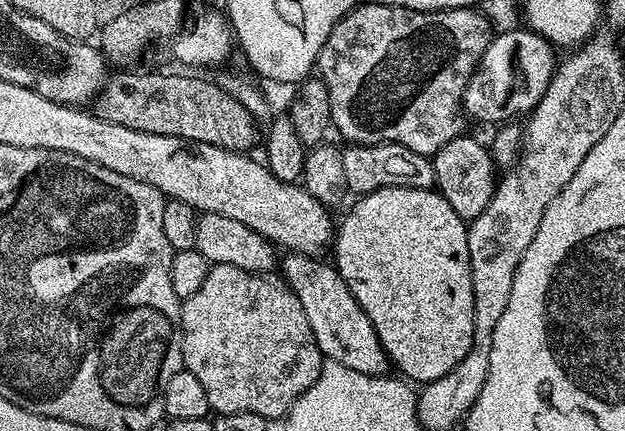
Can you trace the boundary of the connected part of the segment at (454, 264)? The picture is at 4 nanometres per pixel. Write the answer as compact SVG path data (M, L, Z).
M386 187L377 189L373 193L356 198L351 212L343 219L343 224L338 224L333 235L333 248L335 256L333 262L339 270L339 276L349 285L357 305L365 309L377 337L387 353L388 360L393 364L400 376L412 384L426 385L437 381L437 377L445 377L449 369L453 369L469 353L469 345L473 345L473 281L471 280L471 266L469 265L469 241L467 240L468 224L457 213L453 213L453 205L445 201L445 197L438 190L409 189L408 187Z

